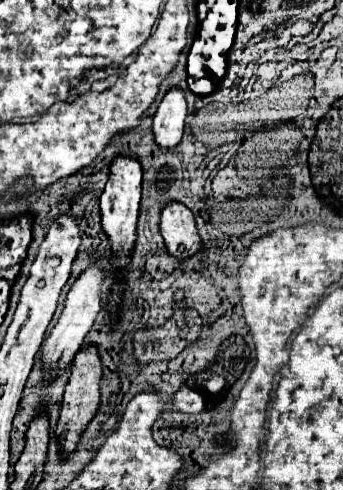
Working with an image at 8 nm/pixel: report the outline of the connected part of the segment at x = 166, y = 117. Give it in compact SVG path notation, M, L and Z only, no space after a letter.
M170 87L162 97L158 111L154 115L154 139L162 149L170 149L180 143L184 119L186 119L186 95L182 87Z

